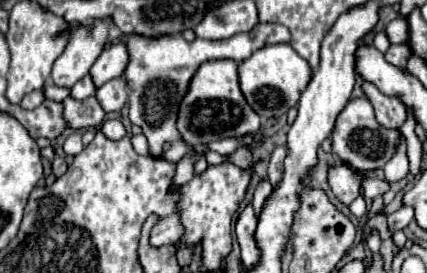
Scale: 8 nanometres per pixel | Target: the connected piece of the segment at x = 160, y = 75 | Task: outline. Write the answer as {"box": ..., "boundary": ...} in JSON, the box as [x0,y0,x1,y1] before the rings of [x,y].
{"box":[108,23,290,161],"boundary":[[[258,23],[252,31],[234,35],[224,41],[206,41],[198,37],[194,41],[186,41],[182,35],[160,35],[160,39],[152,39],[138,33],[128,33],[110,39],[108,45],[124,43],[128,49],[128,65],[124,69],[124,79],[130,89],[130,121],[138,125],[146,135],[152,155],[162,155],[162,145],[170,143],[174,147],[174,161],[180,161],[186,153],[186,143],[184,139],[180,139],[180,131],[176,131],[176,111],[180,107],[180,99],[184,99],[184,91],[188,91],[188,83],[192,81],[196,67],[214,59],[232,59],[240,63],[266,45],[288,41],[290,31],[284,25]]]}

